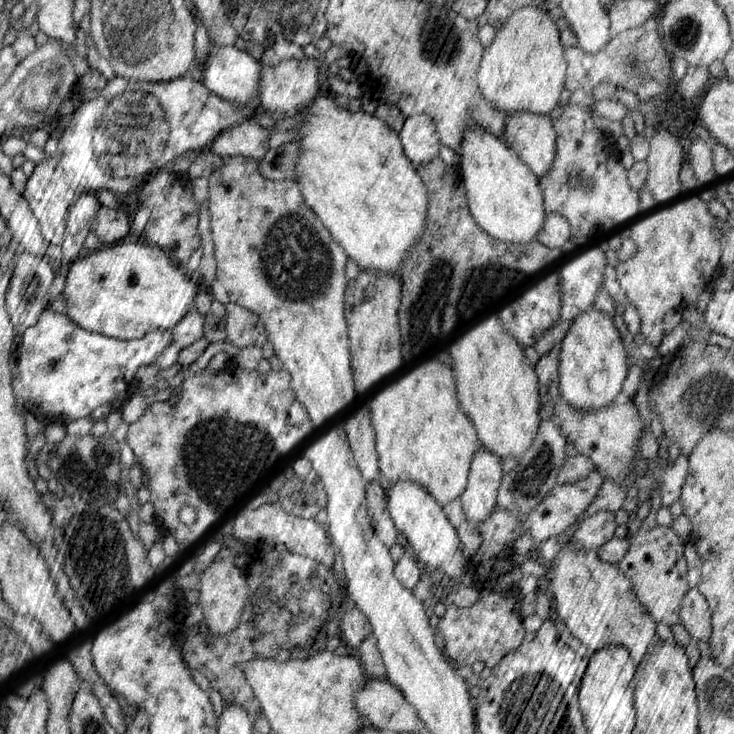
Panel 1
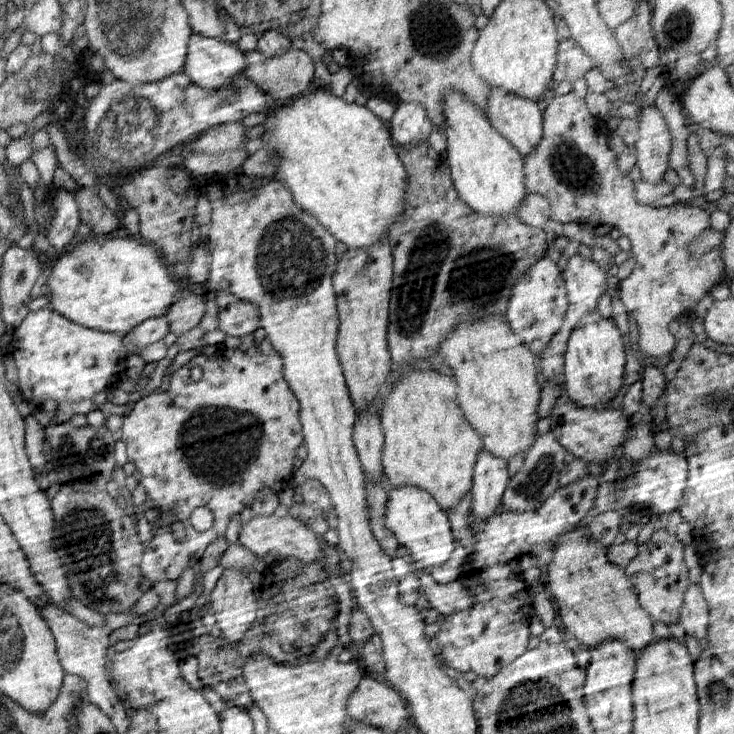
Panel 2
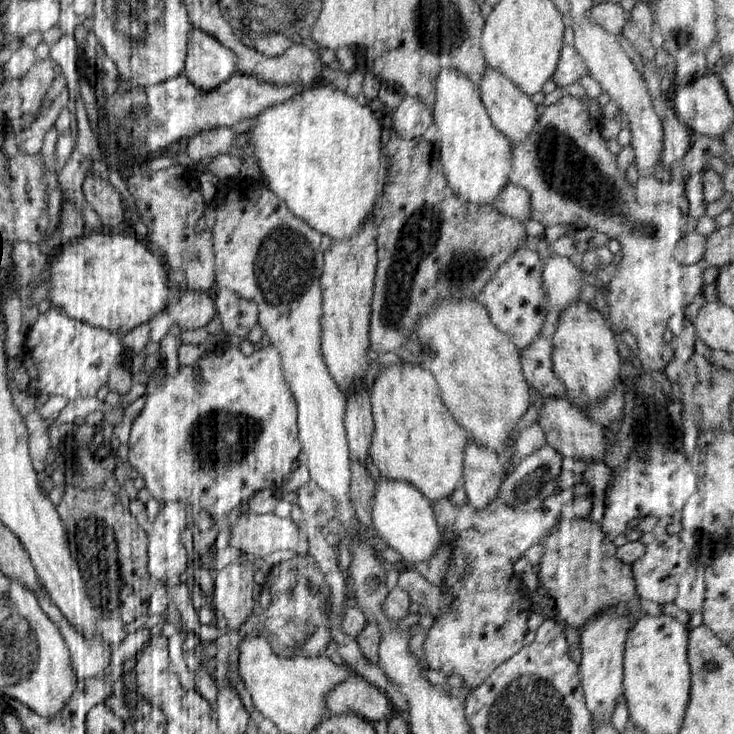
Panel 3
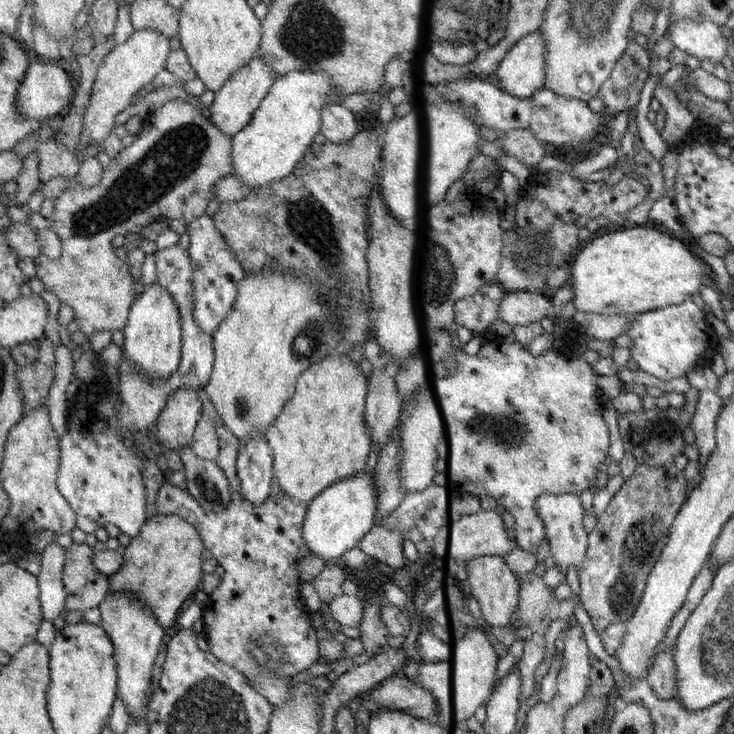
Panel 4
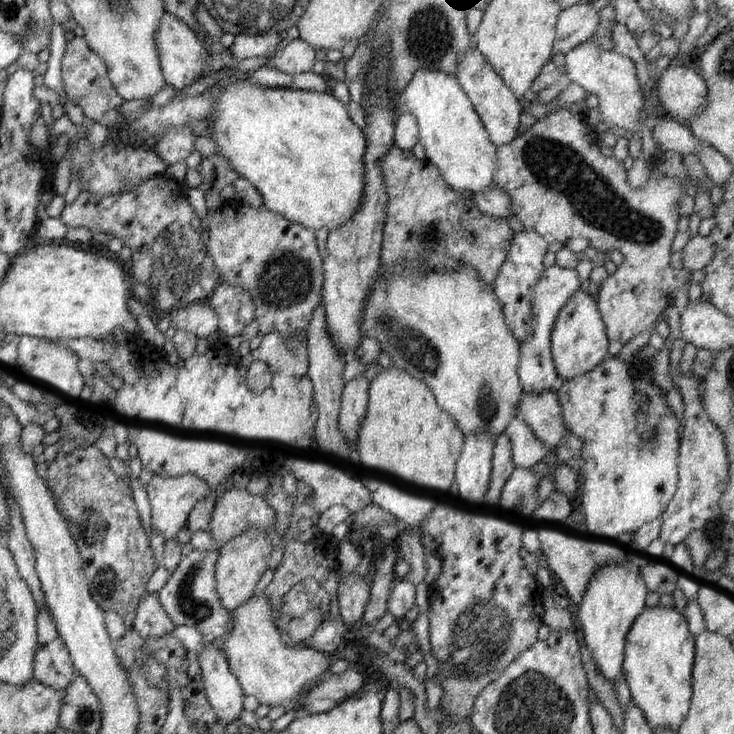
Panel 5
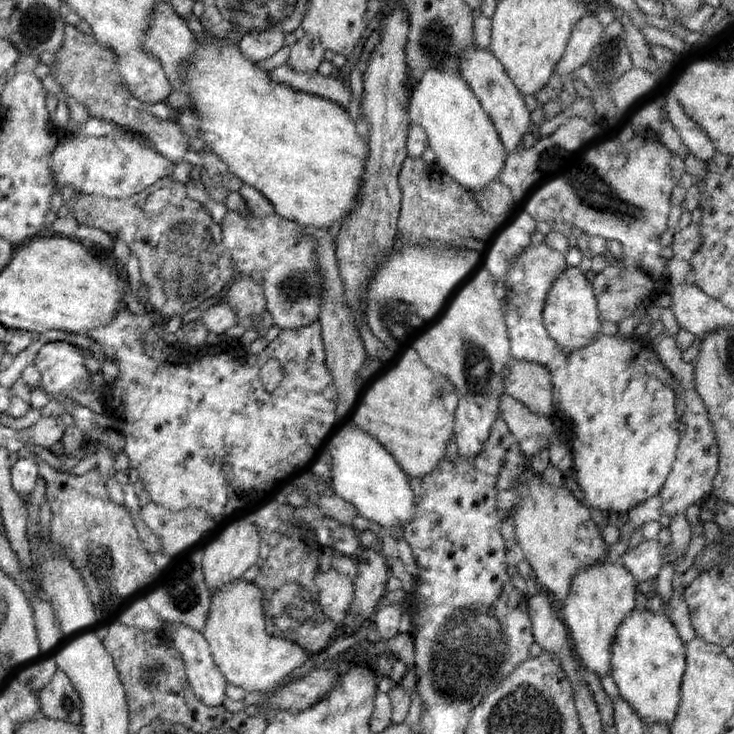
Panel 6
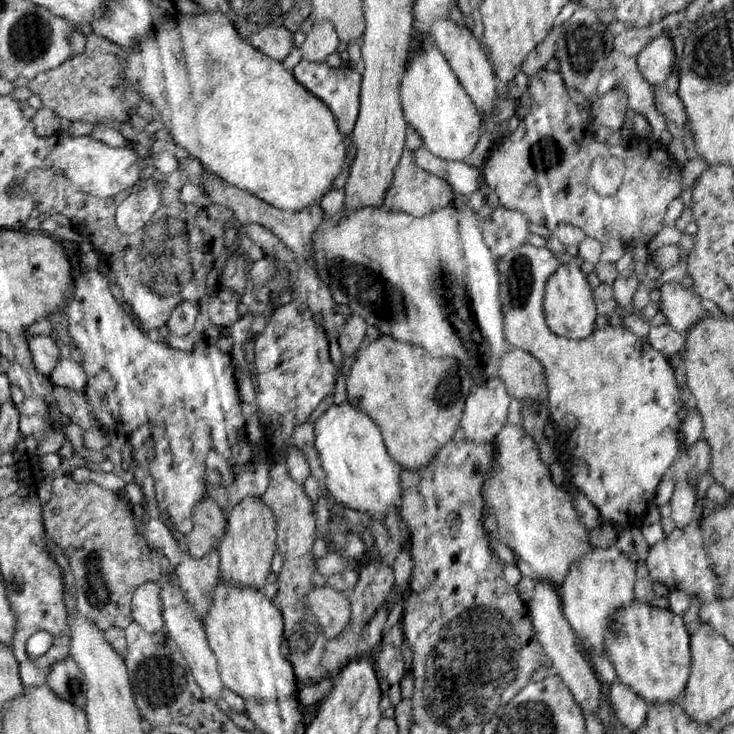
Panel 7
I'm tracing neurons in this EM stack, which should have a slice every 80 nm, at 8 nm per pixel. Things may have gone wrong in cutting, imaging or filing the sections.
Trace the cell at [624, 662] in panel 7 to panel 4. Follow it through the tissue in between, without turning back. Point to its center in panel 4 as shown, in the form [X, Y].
[82, 689]

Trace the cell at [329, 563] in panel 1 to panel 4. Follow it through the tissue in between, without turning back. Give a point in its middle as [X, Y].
[482, 535]

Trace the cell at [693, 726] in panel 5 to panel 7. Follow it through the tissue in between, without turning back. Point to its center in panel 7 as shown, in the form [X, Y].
[718, 679]

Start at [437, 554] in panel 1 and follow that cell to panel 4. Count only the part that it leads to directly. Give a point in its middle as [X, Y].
[338, 516]

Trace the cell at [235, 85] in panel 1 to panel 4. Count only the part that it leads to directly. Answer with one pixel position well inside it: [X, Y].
[522, 71]

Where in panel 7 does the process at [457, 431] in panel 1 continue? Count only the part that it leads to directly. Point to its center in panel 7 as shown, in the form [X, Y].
[418, 400]

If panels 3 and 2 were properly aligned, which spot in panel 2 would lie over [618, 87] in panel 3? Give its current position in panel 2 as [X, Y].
[614, 81]

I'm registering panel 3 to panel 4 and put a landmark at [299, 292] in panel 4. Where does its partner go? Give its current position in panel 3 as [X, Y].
[427, 301]

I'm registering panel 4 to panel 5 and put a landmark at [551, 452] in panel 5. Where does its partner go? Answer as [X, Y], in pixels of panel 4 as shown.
[181, 445]

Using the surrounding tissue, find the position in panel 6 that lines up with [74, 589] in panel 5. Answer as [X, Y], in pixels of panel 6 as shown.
[82, 614]

